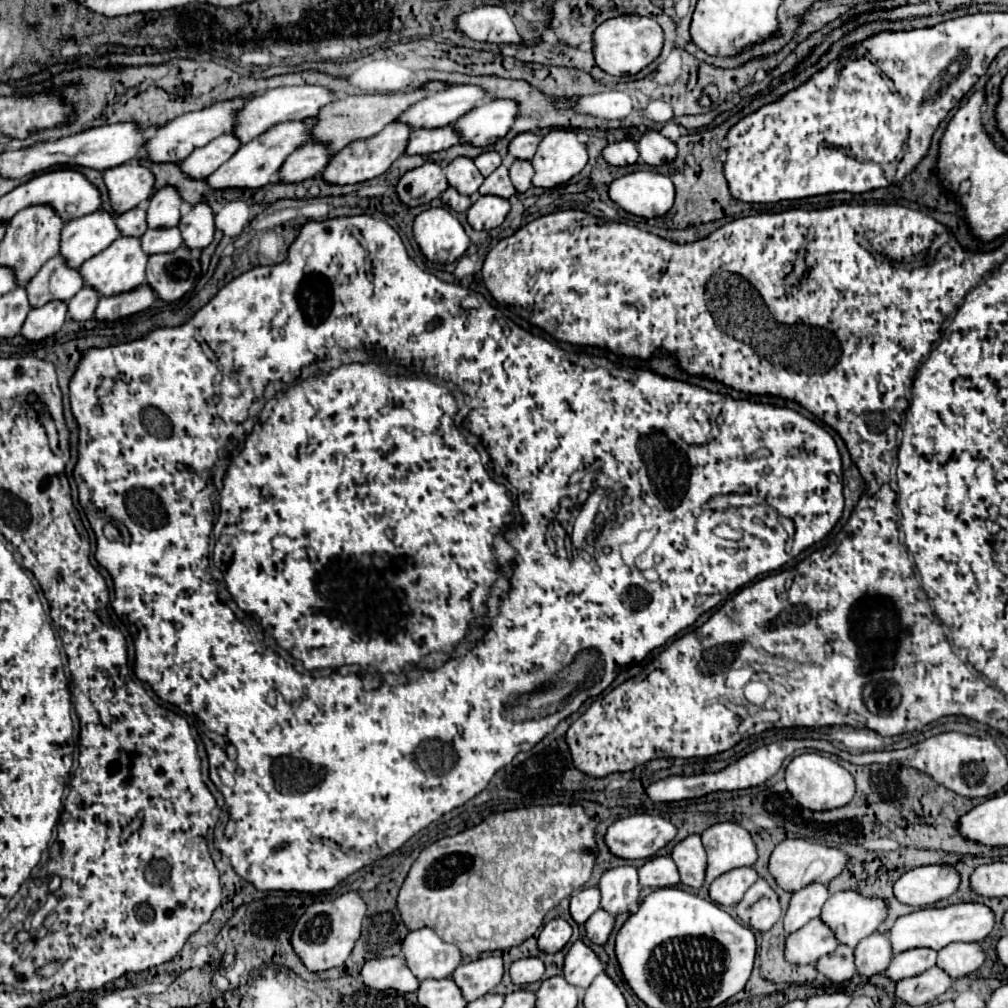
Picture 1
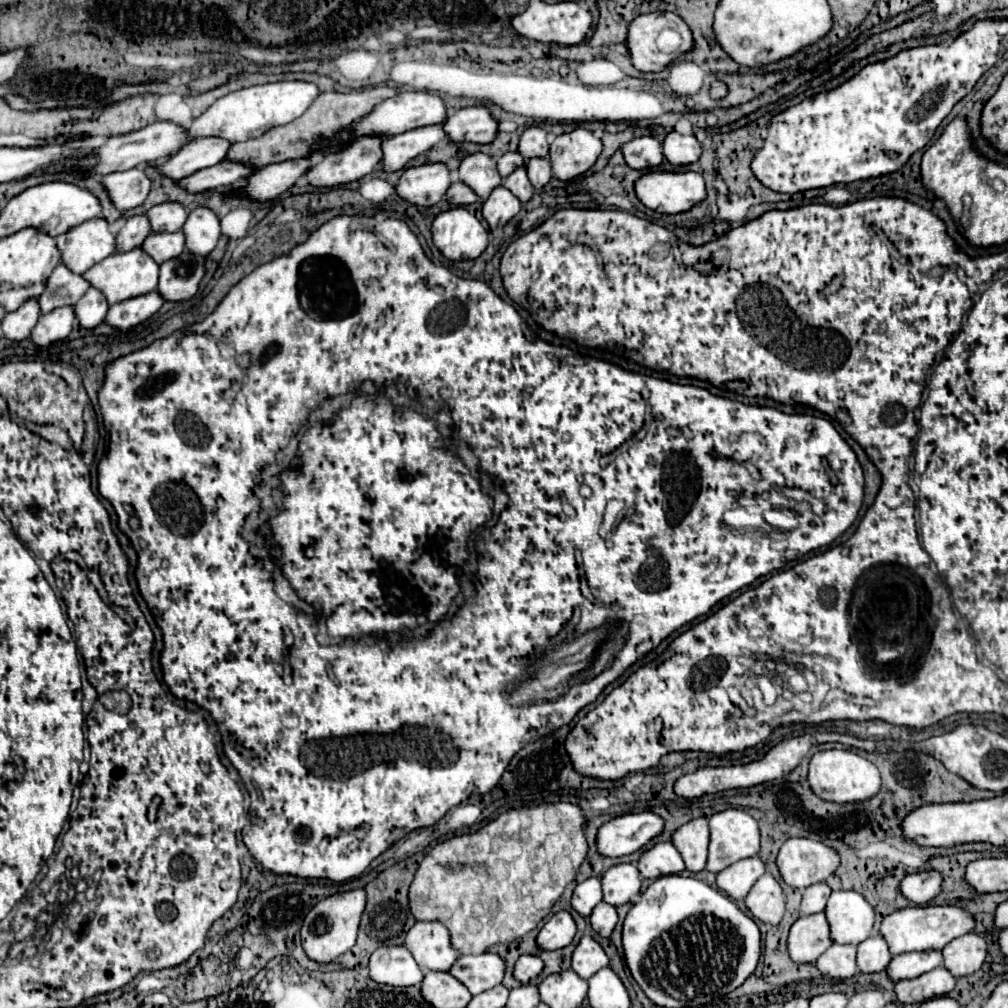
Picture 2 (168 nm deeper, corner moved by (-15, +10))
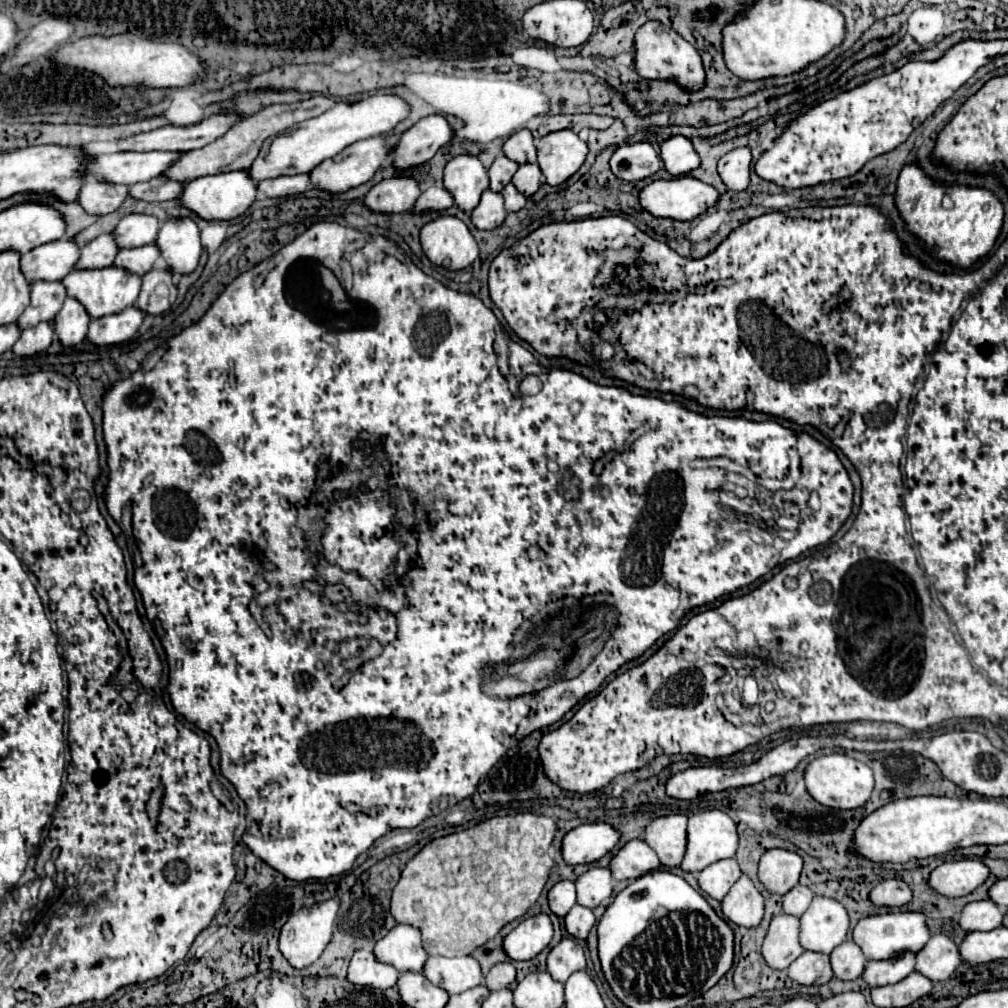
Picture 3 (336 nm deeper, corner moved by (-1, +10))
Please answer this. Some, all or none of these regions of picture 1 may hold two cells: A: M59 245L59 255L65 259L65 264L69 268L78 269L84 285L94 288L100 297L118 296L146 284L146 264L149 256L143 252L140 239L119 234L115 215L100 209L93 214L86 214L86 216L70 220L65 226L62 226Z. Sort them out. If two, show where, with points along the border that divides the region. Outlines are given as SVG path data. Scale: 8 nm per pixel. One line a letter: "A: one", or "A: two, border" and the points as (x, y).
A: two, border (119, 234), (107, 247), (89, 257), (78, 269)

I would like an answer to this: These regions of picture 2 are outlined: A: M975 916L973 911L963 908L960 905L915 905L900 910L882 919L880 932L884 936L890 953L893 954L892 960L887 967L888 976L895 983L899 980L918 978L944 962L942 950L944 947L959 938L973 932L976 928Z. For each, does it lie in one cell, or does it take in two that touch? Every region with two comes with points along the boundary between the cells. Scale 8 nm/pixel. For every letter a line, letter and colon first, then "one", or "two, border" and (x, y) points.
A: two, border (941, 950), (933, 948), (904, 951), (893, 956)

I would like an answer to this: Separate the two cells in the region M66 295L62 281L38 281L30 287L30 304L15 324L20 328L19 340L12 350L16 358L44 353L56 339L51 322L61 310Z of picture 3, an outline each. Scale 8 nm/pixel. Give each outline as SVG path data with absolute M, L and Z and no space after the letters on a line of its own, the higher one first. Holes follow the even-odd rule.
M38 281L30 287L30 304L18 317L15 324L21 331L33 328L43 321L52 322L61 310L66 295L62 281Z
M43 321L33 328L21 331L19 340L15 342L12 350L18 359L21 359L21 356L36 358L39 353L44 353L51 346L54 339L56 337L52 324Z

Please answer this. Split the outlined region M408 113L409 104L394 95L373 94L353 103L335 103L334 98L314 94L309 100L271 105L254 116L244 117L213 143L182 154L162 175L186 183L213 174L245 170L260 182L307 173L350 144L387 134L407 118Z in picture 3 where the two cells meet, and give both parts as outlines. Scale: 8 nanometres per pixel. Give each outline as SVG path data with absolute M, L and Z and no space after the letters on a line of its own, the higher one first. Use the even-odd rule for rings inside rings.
M314 94L309 100L295 104L281 103L279 105L271 105L258 112L258 114L254 114L254 116L244 117L234 127L229 128L229 131L225 135L214 140L213 143L185 152L167 171L162 172L162 175L169 180L186 183L213 174L247 171L247 168L256 159L256 155L261 152L264 144L271 137L285 132L287 128L294 127L294 124L298 122L322 115L322 112L326 112L326 110L333 108L333 106L335 106L334 98L323 96L322 94Z
M373 94L366 99L353 103L335 103L333 108L316 116L294 124L277 136L271 137L256 155L247 172L260 182L274 177L295 176L313 171L322 160L336 156L350 147L350 144L371 136L385 135L393 130L404 118L408 117L409 104L394 95Z

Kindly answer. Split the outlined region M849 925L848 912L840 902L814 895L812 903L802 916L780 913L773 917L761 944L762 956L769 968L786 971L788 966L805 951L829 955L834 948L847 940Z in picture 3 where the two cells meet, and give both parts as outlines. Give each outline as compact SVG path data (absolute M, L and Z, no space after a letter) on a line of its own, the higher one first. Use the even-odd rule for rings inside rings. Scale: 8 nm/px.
M814 895L812 903L799 919L799 942L804 951L829 955L848 938L848 912L837 900Z
M784 913L773 917L761 944L761 953L769 968L786 971L805 952L799 942L799 935L799 917Z

